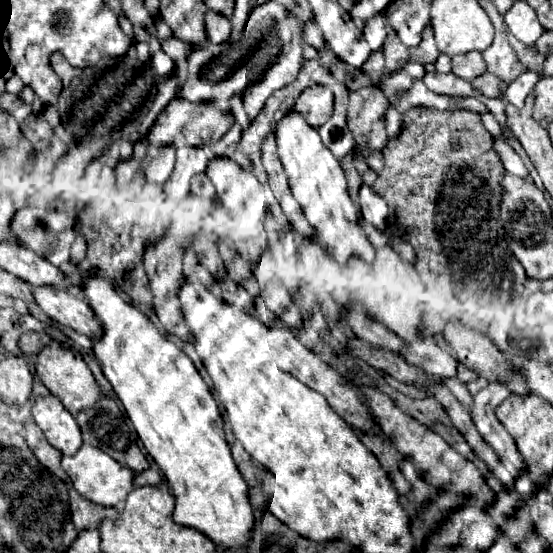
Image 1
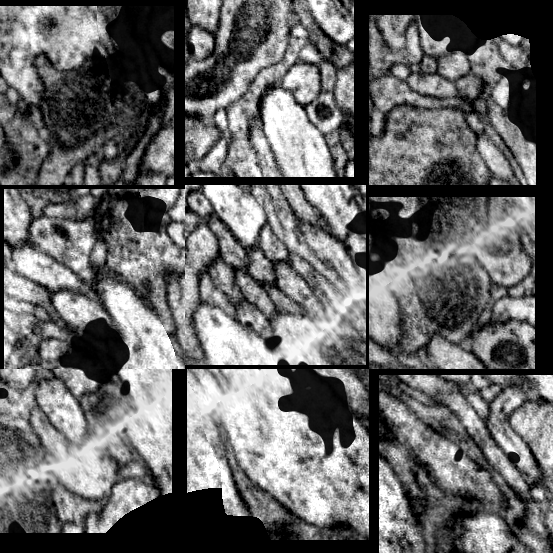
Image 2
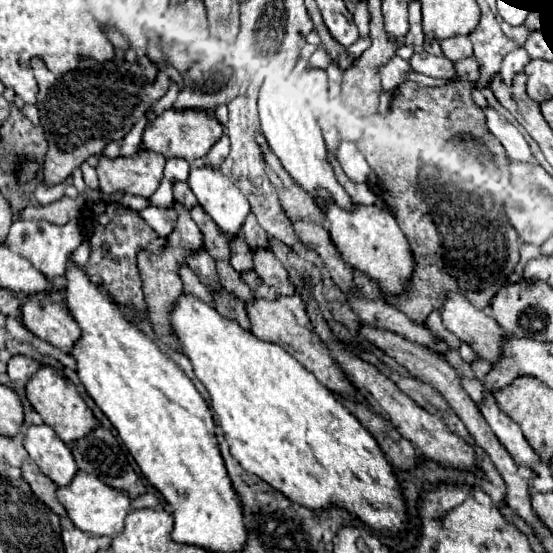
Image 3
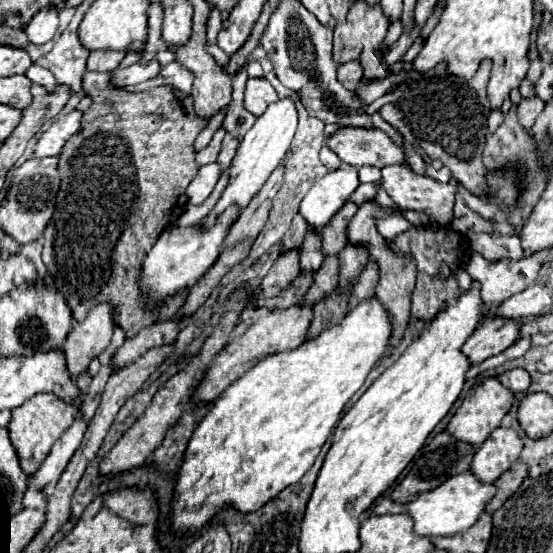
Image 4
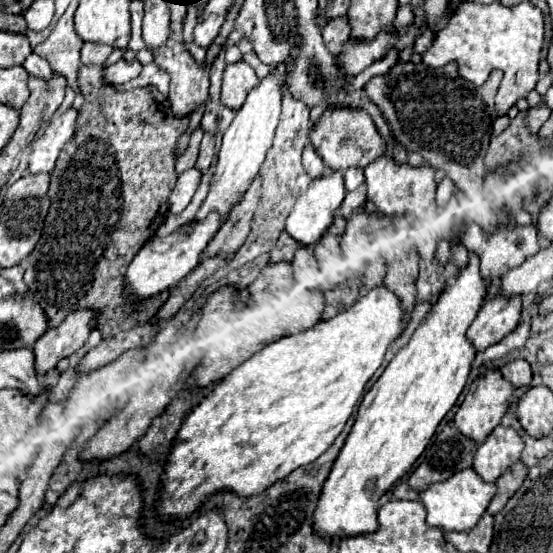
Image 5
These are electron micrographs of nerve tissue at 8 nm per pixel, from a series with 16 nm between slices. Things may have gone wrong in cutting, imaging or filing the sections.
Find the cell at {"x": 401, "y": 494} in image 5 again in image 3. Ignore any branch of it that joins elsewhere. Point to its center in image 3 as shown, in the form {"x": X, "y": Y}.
{"x": 148, "y": 501}

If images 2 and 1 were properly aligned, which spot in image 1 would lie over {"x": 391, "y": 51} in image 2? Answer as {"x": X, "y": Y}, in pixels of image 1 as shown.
{"x": 406, "y": 51}

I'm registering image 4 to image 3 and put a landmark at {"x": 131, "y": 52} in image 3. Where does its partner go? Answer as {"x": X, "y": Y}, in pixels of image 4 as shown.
{"x": 396, "y": 67}

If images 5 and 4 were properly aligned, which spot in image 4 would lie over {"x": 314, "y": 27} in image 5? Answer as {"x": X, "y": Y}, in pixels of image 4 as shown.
{"x": 329, "y": 66}

